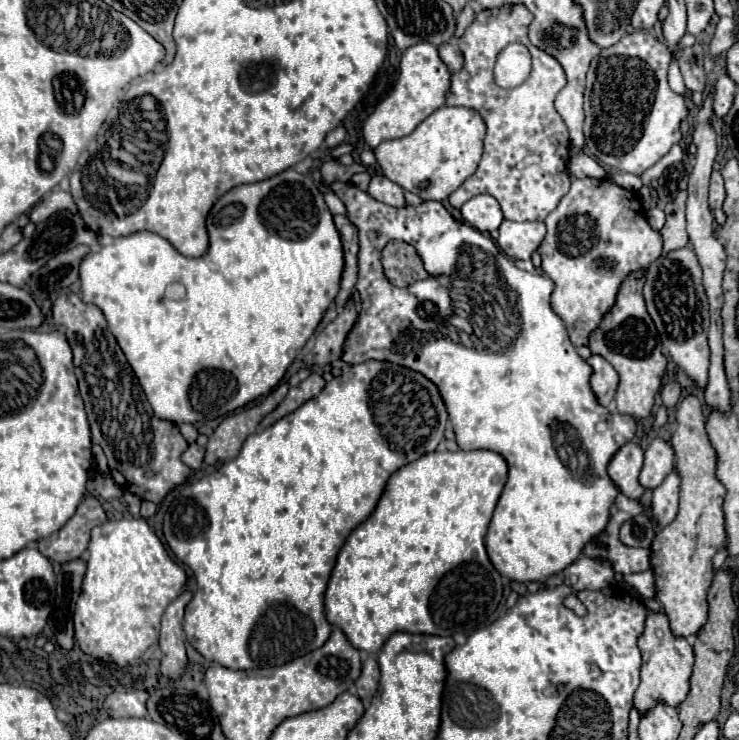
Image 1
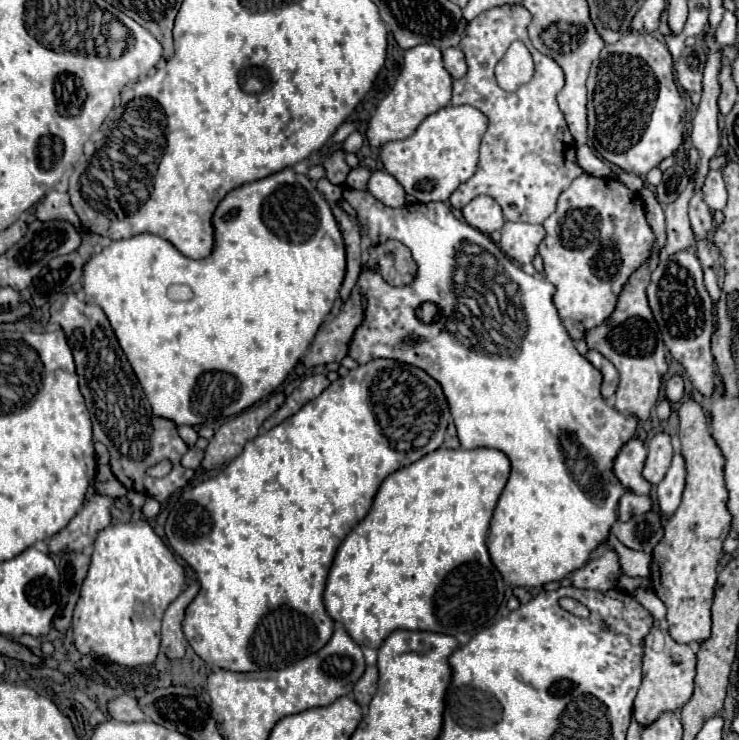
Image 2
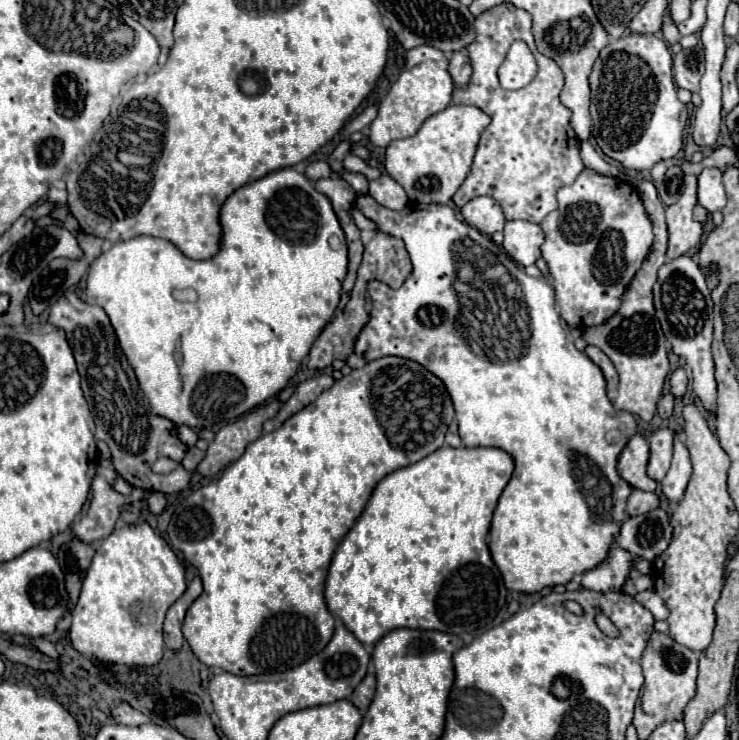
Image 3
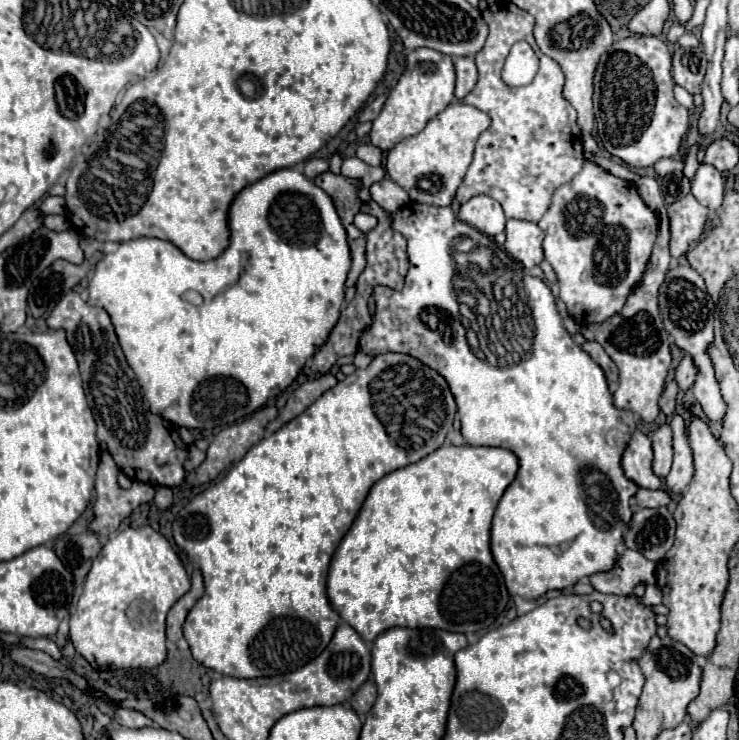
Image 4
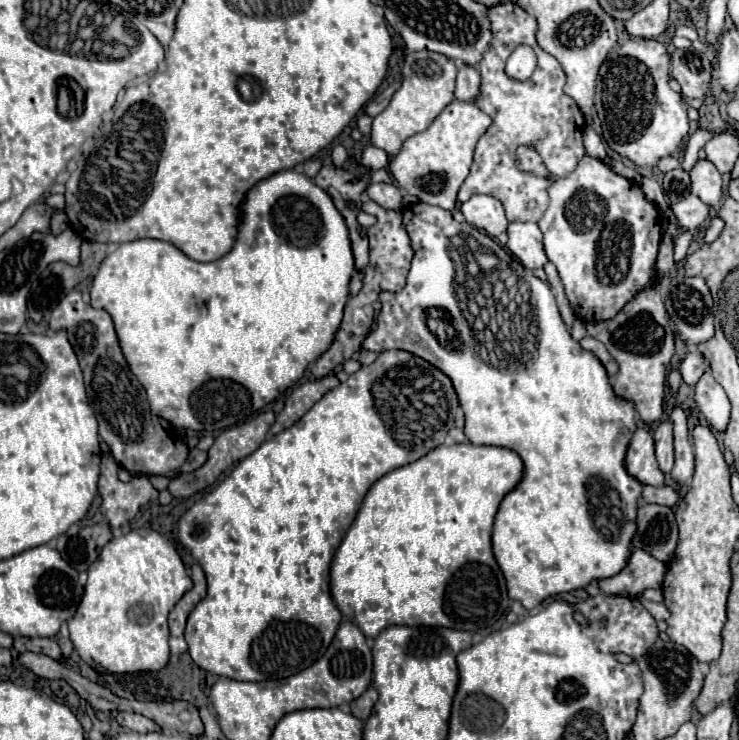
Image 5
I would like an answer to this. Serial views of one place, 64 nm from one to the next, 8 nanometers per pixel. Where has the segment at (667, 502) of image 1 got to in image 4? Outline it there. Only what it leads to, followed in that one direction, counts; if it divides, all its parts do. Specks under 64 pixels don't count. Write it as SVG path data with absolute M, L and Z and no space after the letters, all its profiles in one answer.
M674 414L670 426L674 430L674 464L670 474L664 478L664 482L666 482L666 492L674 496L674 494L682 494L688 482L692 480L694 462L692 462L692 450L684 432L684 420L678 414Z

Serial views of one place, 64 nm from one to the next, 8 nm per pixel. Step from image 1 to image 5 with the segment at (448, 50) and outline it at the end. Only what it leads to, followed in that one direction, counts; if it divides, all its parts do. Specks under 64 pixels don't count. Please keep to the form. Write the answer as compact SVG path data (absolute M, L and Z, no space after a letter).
M462 64L458 68L458 80L456 80L456 100L474 100L478 96L478 88L480 88L480 74L476 70L476 66L466 66Z

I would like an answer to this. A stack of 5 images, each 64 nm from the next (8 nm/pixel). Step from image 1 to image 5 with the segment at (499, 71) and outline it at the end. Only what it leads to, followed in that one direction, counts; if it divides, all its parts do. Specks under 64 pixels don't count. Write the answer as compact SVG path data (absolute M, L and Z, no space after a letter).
M520 44L506 62L506 74L514 80L528 80L536 68L536 54L530 46Z

